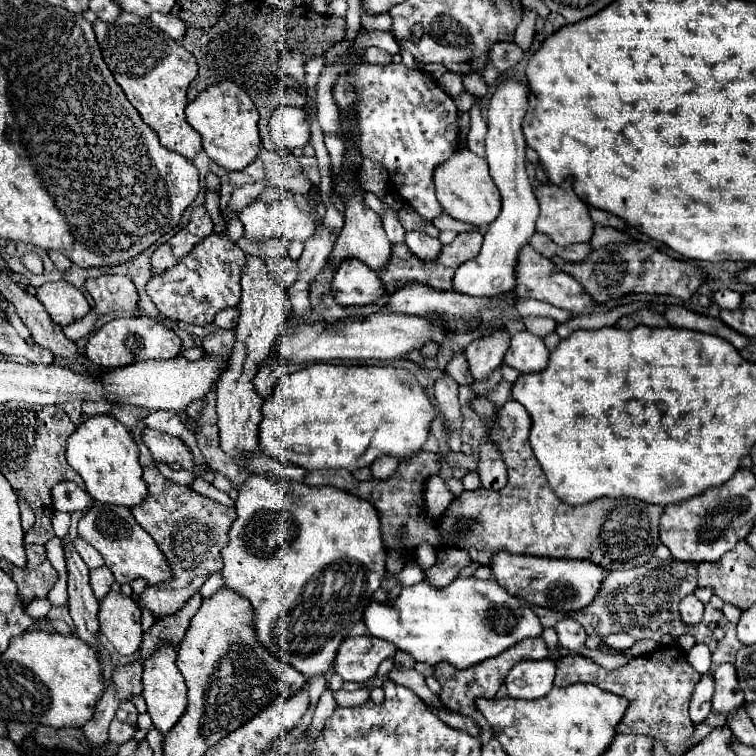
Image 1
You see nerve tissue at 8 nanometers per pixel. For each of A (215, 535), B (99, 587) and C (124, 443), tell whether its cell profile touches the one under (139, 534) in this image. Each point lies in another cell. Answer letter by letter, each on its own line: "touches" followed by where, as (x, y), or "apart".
A: touches (157, 546)
B: touches (110, 571)
C: touches (115, 504)

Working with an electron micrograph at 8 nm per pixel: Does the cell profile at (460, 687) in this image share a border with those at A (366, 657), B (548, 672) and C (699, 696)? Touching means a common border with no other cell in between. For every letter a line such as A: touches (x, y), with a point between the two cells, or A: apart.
A: apart
B: touches (524, 660)
C: apart

